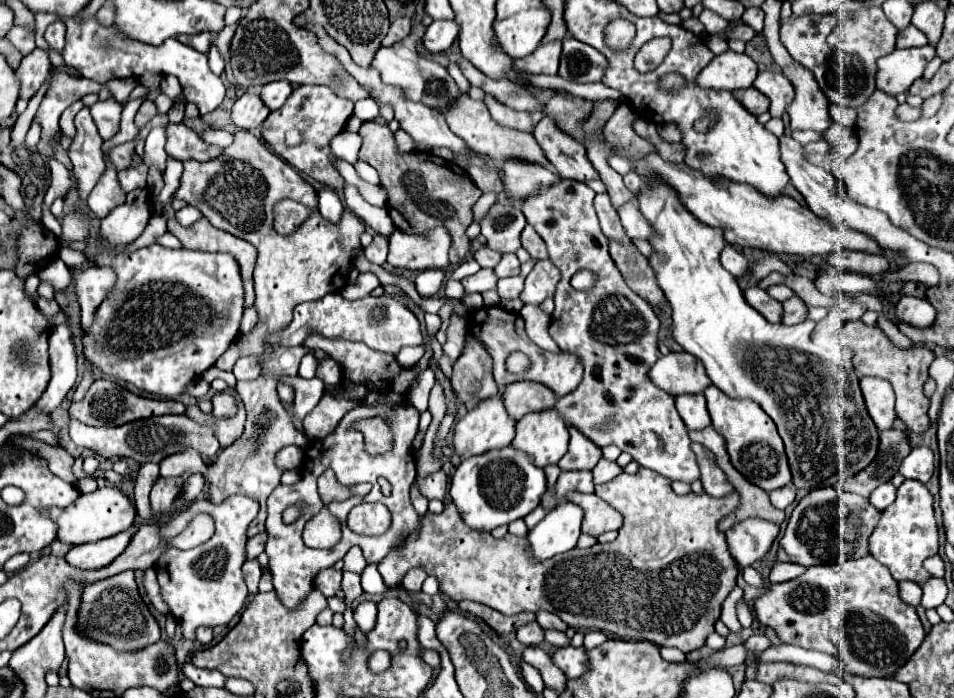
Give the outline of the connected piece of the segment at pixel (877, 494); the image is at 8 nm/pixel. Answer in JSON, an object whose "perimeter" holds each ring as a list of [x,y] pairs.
{"perimeter":[[[883,483],[883,485],[879,485],[879,487],[871,493],[869,503],[875,505],[875,509],[883,511],[885,507],[889,507],[889,505],[895,501],[895,491],[897,491],[897,489],[895,489],[891,483]]]}

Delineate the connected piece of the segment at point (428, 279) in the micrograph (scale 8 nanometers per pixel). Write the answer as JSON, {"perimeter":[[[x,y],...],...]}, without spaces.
{"perimeter":[[[425,270],[416,277],[415,285],[417,292],[422,297],[430,297],[441,291],[445,283],[443,270]]]}

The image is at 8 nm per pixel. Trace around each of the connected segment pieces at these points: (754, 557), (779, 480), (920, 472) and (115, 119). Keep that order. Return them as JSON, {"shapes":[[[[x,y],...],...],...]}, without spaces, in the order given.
{"shapes":[[[[743,521],[743,525],[737,525],[727,535],[729,551],[739,563],[739,567],[749,567],[755,561],[761,561],[763,555],[771,549],[773,541],[779,535],[779,527],[771,525],[769,521]]],[[[715,385],[705,389],[705,399],[713,421],[713,429],[725,437],[731,463],[749,483],[761,487],[767,493],[793,483],[783,441],[777,433],[777,427],[763,413],[763,409],[759,409],[759,405],[755,405],[753,401],[735,401],[727,397],[723,391],[719,391]]],[[[915,447],[901,463],[899,473],[905,479],[917,479],[927,483],[933,475],[933,451],[929,447]]],[[[115,99],[107,101],[97,101],[91,107],[91,115],[95,119],[95,125],[99,129],[99,135],[103,141],[109,141],[117,131],[119,131],[119,121],[121,121],[121,103]]]]}

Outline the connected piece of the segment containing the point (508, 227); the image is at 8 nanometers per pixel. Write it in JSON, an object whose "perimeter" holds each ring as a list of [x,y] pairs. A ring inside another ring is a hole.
{"perimeter":[[[497,201],[491,205],[489,213],[479,221],[481,235],[487,239],[487,247],[499,253],[515,253],[521,243],[519,235],[527,225],[525,215],[507,201]]]}

